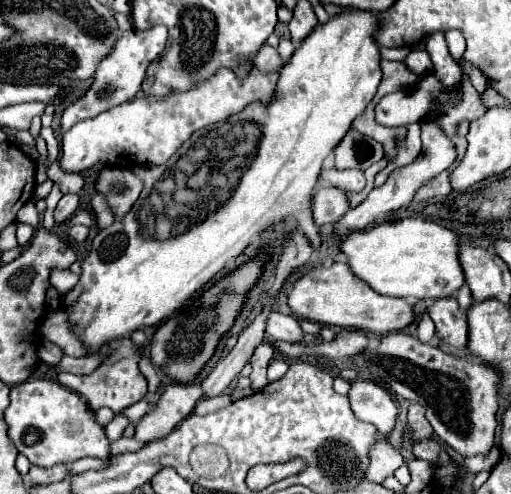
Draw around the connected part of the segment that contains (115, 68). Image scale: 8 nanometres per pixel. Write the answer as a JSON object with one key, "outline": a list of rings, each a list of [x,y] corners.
{"outline":[[[130,28],[124,32],[122,38],[118,38],[114,50],[110,56],[106,56],[100,64],[98,70],[94,74],[94,82],[90,86],[90,90],[76,100],[74,104],[70,104],[62,116],[62,132],[66,132],[68,128],[72,128],[76,122],[86,120],[86,118],[94,118],[104,110],[110,110],[122,102],[128,102],[130,98],[134,98],[140,92],[140,84],[144,80],[144,72],[150,66],[150,62],[162,54],[164,46],[166,46],[166,28],[150,28],[150,30],[136,30]]]}

